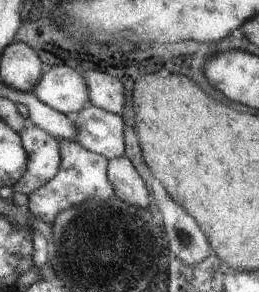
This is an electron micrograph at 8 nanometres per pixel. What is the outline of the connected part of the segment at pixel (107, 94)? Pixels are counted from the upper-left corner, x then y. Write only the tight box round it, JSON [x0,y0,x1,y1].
[83,72,126,115]

